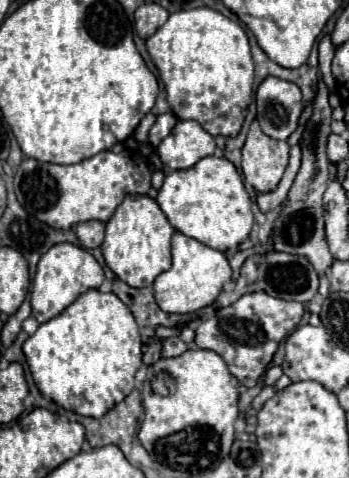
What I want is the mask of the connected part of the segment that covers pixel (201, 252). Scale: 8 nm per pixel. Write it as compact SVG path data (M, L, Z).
M175 232L171 244L172 266L159 274L153 282L153 292L159 308L171 314L189 314L203 306L209 306L221 292L223 284L231 280L231 266L221 250L209 248L195 238Z

